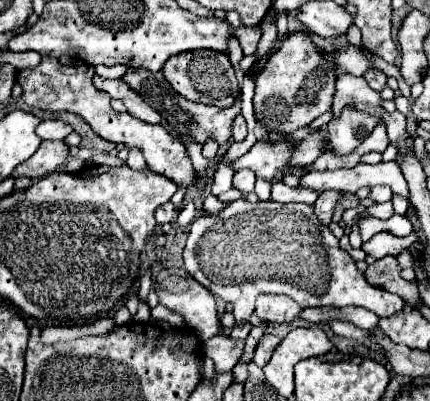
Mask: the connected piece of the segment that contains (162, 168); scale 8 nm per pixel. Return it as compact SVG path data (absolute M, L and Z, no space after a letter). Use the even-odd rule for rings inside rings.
M43 57L39 67L19 71L17 81L23 87L21 97L27 105L39 107L39 109L49 109L49 111L71 111L71 113L83 117L101 139L115 143L115 145L123 143L129 149L131 147L141 149L149 169L171 179L177 187L189 189L191 185L195 185L199 177L191 165L187 147L177 137L173 137L163 125L149 125L149 123L141 123L139 119L135 119L129 113L115 113L109 105L111 97L93 87L93 83L91 83L93 75L95 75L95 71L91 65L73 67L73 65L61 65L57 59L51 59L51 57Z

